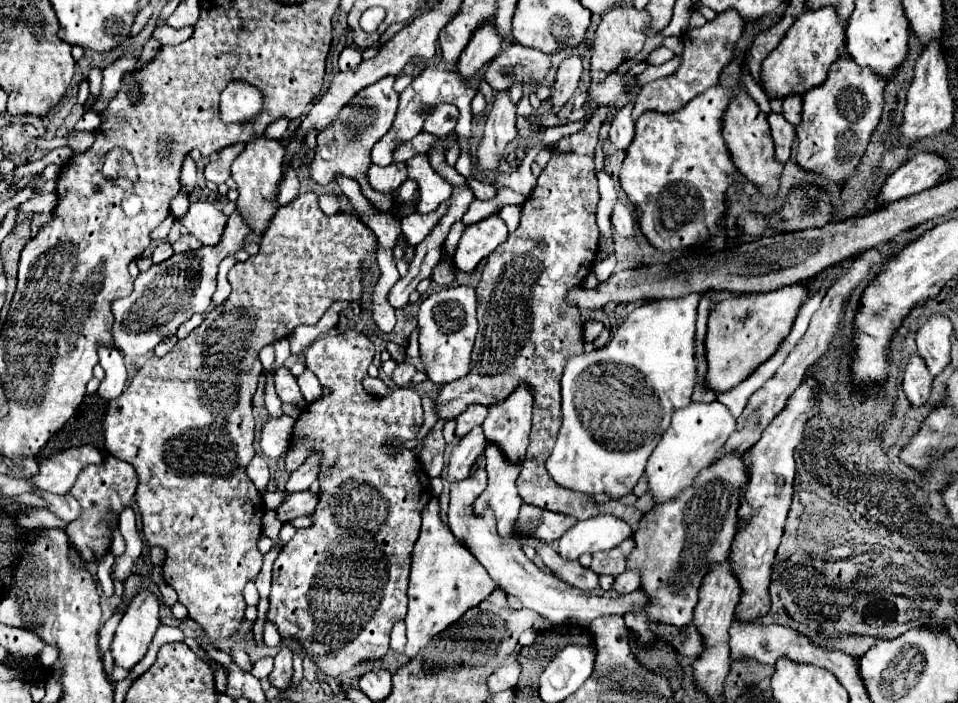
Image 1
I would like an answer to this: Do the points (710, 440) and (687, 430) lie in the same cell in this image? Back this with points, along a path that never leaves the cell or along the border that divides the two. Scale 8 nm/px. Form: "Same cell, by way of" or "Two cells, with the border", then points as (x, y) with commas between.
Same cell, by way of (701, 433)

